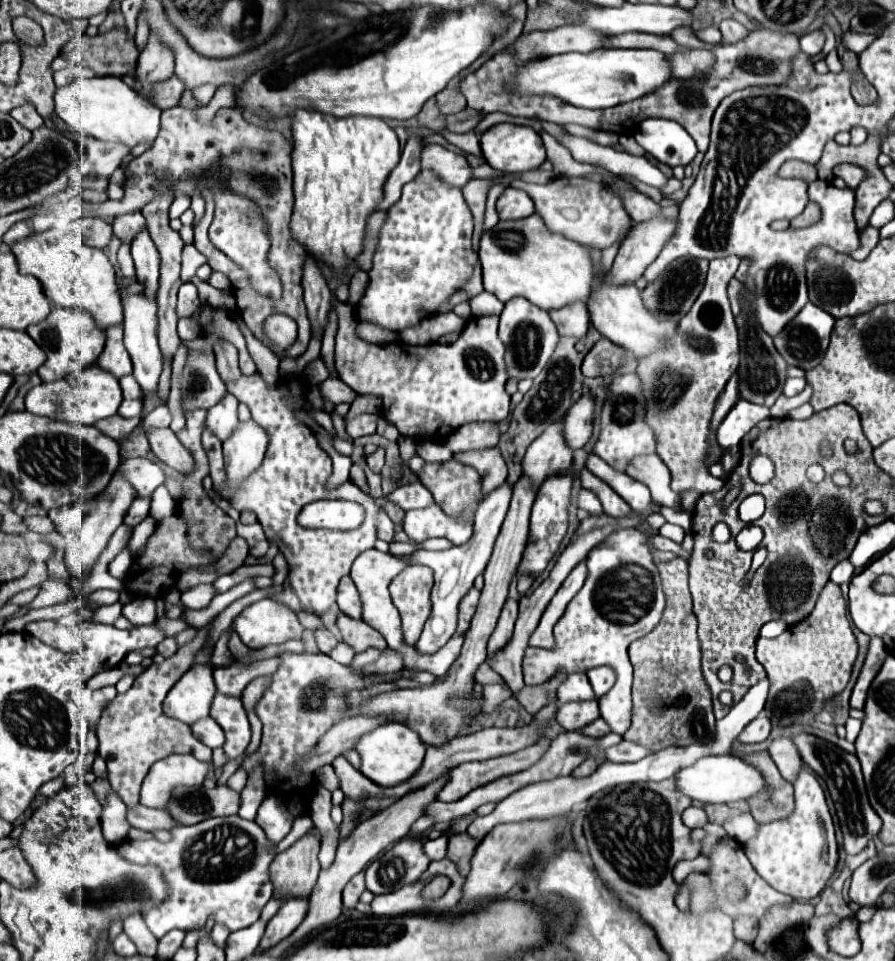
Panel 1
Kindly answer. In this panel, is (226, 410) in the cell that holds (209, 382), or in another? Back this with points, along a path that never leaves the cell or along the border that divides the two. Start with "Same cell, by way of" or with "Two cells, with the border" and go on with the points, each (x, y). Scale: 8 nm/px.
Two cells, with the border (207, 411), (208, 408), (218, 404), (227, 393)

